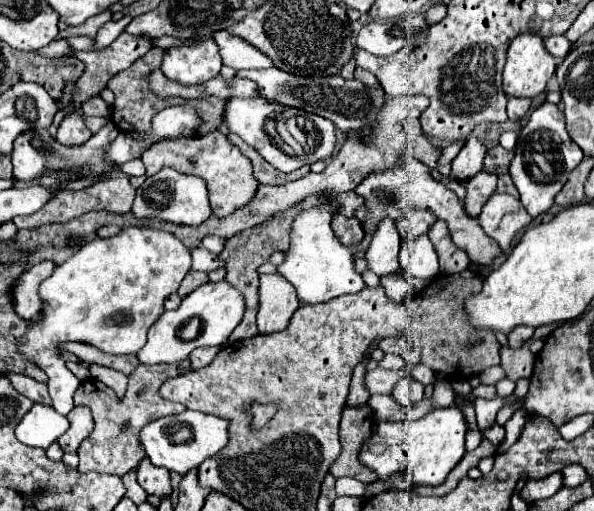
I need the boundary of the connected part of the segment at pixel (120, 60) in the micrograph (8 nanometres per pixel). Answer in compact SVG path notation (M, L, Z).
M122 33L112 45L102 51L74 51L76 57L86 65L82 77L76 83L76 91L72 93L74 107L80 109L80 103L86 101L86 97L100 93L100 89L106 87L112 75L128 69L150 47L150 37Z

